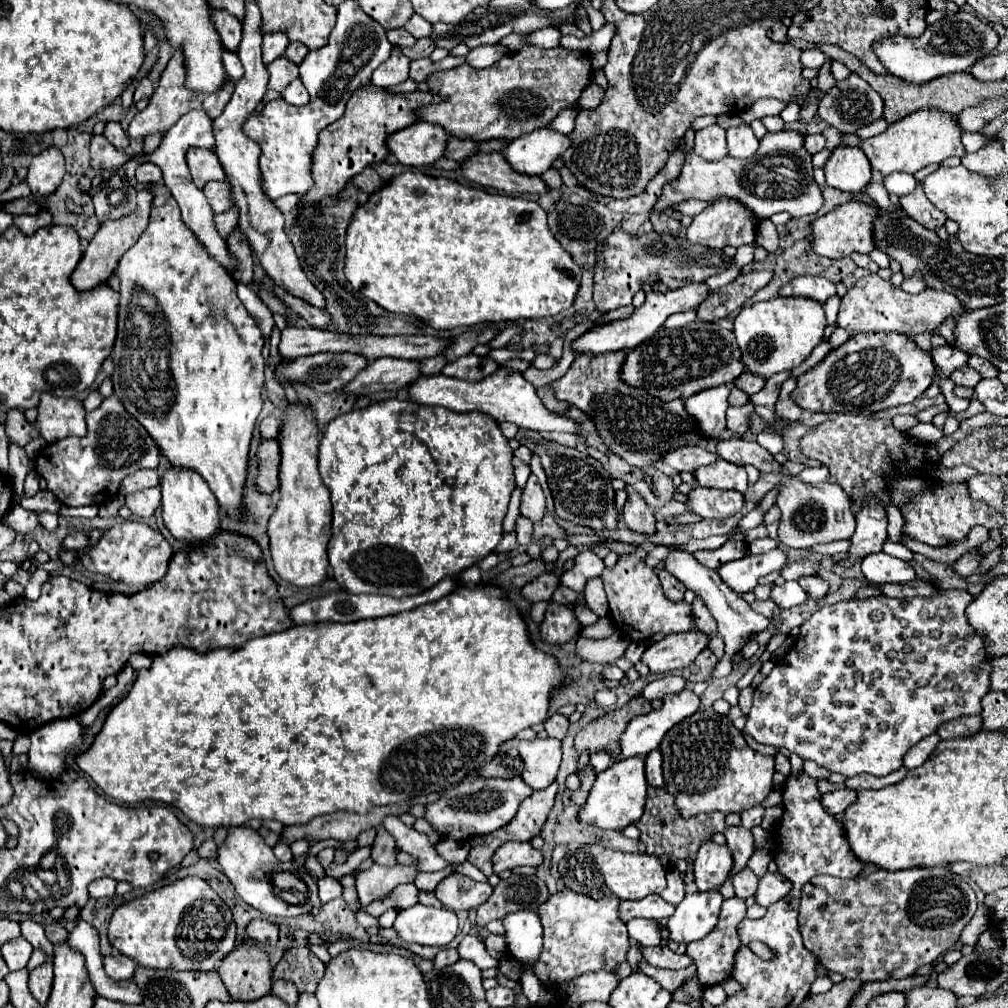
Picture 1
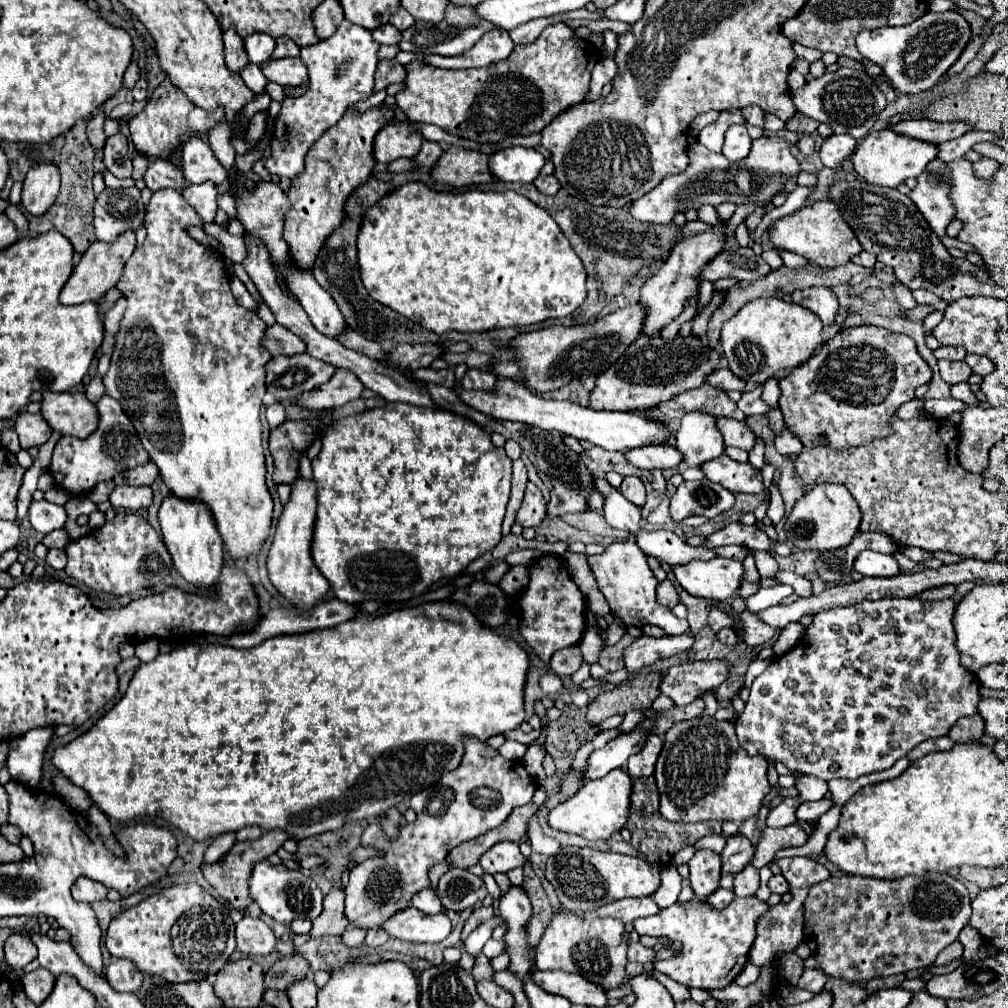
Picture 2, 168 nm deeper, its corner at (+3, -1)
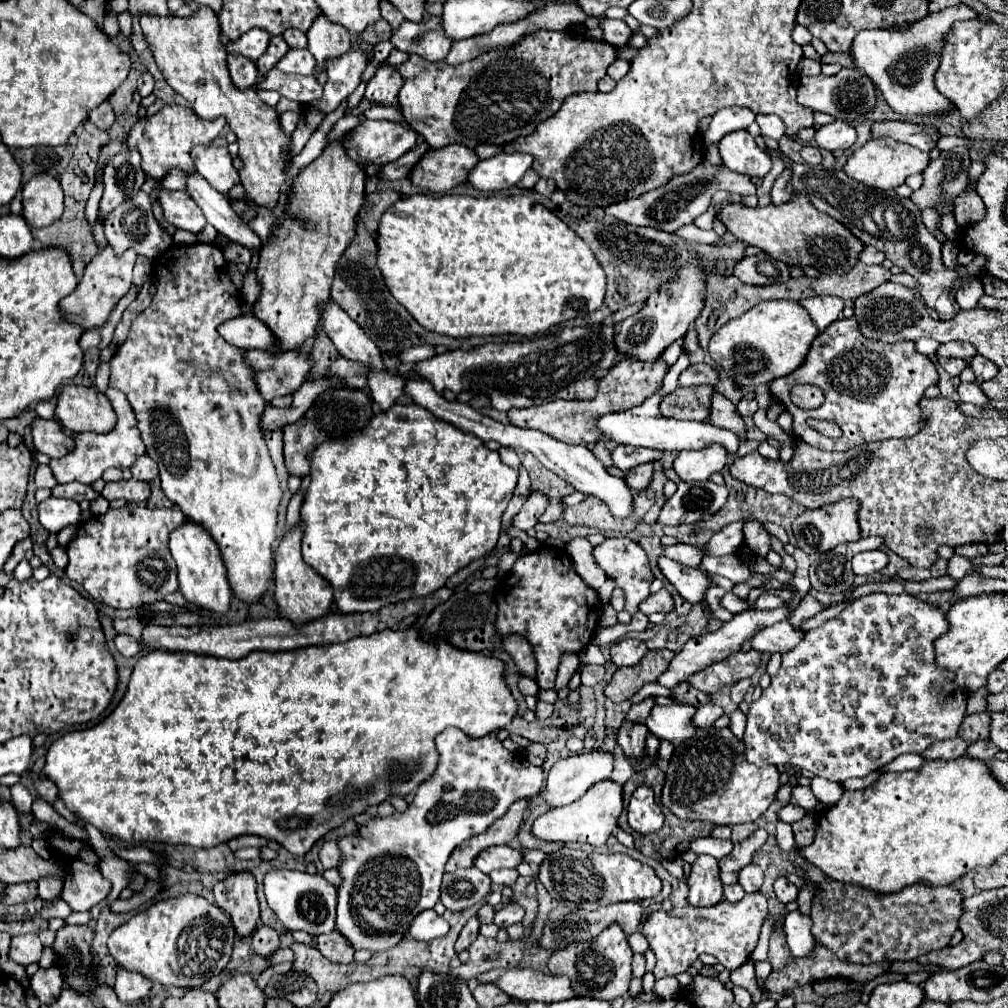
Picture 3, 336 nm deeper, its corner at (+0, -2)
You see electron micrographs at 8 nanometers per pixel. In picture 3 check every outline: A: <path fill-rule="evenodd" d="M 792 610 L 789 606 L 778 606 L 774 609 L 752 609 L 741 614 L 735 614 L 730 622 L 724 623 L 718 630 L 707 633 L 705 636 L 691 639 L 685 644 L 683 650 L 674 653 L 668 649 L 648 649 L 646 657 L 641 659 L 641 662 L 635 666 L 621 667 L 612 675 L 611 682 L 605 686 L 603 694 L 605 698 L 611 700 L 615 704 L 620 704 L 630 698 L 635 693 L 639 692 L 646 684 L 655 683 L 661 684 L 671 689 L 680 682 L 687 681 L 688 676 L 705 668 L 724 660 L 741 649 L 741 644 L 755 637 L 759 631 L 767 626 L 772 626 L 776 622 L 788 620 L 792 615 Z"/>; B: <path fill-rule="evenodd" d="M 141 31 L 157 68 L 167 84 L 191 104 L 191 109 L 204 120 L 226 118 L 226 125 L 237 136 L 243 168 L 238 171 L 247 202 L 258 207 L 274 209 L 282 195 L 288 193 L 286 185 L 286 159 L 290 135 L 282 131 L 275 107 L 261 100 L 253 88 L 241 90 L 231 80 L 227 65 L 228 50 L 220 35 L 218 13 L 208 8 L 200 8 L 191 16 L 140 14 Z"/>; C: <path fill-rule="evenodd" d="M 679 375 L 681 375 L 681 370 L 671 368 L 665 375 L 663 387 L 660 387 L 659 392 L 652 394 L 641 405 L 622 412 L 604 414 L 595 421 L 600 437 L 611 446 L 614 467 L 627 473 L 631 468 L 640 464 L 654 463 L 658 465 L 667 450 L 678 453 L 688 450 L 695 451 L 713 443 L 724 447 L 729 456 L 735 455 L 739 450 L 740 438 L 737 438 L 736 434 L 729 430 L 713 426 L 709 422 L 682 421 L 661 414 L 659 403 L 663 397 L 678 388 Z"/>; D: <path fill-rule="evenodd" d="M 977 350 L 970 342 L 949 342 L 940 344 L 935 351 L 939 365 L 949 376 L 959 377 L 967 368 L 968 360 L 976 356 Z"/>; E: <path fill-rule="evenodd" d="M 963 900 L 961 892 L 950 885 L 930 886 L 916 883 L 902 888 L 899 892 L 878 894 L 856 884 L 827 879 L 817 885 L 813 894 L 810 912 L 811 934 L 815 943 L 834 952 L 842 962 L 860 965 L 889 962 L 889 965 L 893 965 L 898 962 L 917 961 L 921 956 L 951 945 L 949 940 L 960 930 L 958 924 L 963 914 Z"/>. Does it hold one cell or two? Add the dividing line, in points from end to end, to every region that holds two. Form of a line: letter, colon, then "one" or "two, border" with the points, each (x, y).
A: two, border (676, 653), (672, 657), (668, 668), (657, 681)
B: one
C: two, border (611, 446), (614, 444), (634, 445), (659, 449), (663, 452)
D: two, border (938, 358), (958, 357), (967, 361)
E: one

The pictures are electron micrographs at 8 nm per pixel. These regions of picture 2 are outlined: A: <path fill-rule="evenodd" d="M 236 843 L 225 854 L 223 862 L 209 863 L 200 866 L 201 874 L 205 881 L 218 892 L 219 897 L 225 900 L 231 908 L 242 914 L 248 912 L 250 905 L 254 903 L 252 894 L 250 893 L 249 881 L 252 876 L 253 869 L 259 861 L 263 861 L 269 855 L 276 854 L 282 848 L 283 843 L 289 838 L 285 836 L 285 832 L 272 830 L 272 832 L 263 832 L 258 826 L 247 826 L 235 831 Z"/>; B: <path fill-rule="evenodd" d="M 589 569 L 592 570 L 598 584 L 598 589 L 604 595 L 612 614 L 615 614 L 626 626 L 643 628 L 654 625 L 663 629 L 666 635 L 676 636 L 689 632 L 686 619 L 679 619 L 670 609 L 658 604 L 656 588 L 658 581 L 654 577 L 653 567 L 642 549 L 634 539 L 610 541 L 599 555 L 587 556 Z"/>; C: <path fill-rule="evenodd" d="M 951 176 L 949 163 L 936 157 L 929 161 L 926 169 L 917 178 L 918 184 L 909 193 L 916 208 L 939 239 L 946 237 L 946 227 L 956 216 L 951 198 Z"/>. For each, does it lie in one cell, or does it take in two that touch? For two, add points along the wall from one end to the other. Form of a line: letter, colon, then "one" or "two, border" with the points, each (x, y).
A: two, border (263, 832), (258, 838), (237, 842)
B: one
C: one

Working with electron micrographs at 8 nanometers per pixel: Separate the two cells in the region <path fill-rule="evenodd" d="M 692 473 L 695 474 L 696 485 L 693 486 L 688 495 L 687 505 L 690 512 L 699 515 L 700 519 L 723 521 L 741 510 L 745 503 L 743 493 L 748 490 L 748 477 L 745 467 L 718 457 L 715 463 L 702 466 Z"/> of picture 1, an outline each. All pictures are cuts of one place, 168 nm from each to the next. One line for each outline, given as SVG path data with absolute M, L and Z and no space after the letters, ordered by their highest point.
M718 457L715 463L702 466L692 472L695 474L696 485L702 488L735 489L745 493L748 490L748 477L745 467L727 462Z
M694 485L688 495L690 512L699 515L700 519L723 521L731 518L744 505L742 492L735 489L702 488Z

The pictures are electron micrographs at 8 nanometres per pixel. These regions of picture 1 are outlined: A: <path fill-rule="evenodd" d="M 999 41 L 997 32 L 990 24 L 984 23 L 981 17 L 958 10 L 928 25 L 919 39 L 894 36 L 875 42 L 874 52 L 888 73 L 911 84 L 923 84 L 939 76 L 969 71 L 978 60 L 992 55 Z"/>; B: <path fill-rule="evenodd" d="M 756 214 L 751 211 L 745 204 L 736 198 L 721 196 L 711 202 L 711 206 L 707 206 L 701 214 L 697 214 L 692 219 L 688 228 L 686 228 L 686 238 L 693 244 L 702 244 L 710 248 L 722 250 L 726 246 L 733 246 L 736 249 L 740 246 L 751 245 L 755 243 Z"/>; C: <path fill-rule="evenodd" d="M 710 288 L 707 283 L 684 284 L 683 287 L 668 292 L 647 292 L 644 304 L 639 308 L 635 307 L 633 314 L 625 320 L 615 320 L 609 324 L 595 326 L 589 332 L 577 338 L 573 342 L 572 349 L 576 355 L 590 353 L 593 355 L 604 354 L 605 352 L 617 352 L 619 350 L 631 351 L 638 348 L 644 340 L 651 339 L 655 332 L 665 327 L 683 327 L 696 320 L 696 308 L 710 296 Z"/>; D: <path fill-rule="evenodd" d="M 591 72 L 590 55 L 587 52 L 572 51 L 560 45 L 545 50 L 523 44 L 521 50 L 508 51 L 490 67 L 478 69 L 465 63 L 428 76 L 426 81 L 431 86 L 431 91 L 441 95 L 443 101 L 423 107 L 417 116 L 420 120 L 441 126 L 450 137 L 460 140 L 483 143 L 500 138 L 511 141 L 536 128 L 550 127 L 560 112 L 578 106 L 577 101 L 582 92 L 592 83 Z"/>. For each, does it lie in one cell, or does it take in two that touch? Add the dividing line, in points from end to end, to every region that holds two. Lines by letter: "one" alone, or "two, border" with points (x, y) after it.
A: one
B: one
C: two, border (694, 312), (674, 313), (664, 324)
D: one

